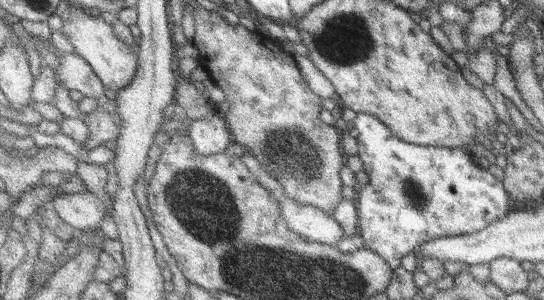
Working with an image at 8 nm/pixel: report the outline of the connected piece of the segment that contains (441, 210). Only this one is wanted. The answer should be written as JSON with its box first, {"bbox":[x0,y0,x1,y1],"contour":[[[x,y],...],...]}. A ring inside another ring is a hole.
{"bbox":[353,113,514,268],"contour":[[[358,113],[353,123],[359,132],[358,156],[369,178],[355,196],[359,212],[358,232],[365,247],[383,256],[392,268],[400,266],[404,256],[416,253],[420,246],[431,240],[474,234],[504,219],[514,208],[503,181],[486,169],[480,169],[468,150],[410,144],[397,137],[383,120],[371,114]]]}

